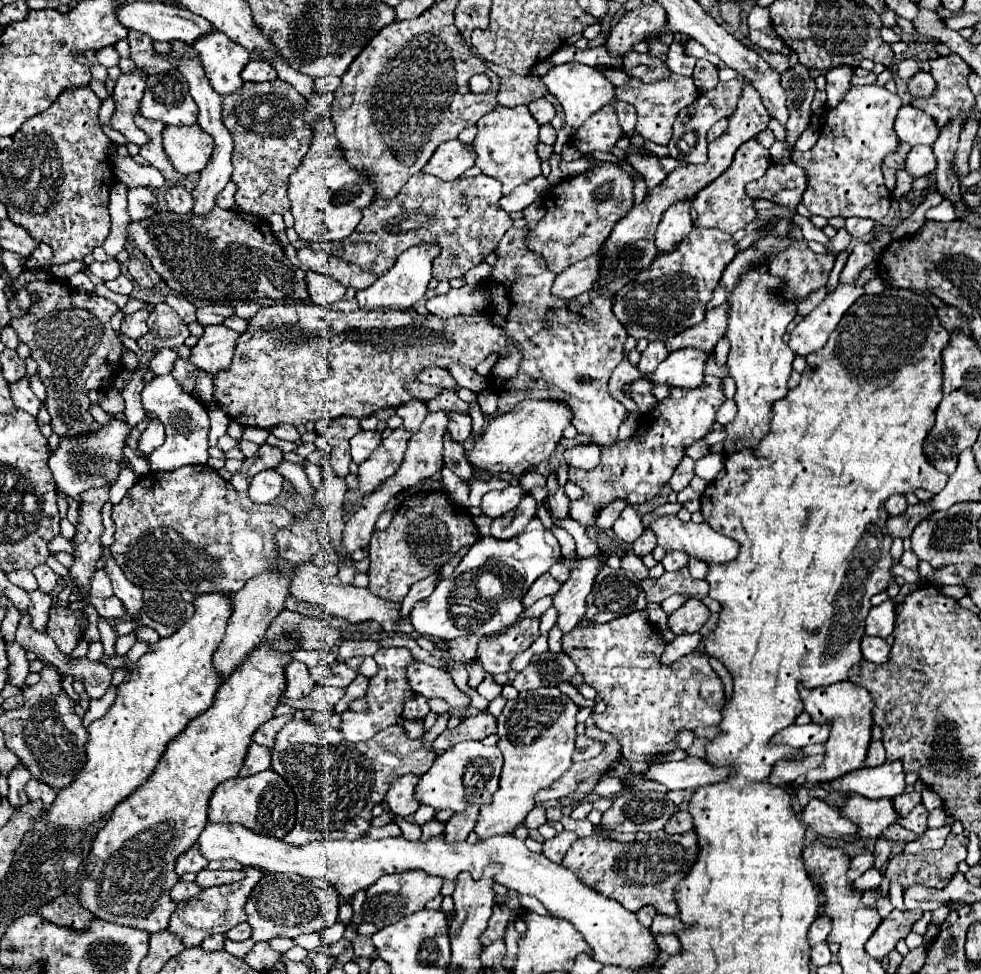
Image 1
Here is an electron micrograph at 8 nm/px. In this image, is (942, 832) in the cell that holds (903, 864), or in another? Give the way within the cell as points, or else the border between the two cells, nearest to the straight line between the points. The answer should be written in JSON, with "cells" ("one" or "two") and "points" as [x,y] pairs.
{"cells":"two","points":[[903,852],[908,854],[917,854],[922,853],[923,851],[942,849],[945,846],[946,838],[948,838],[950,834]]}

